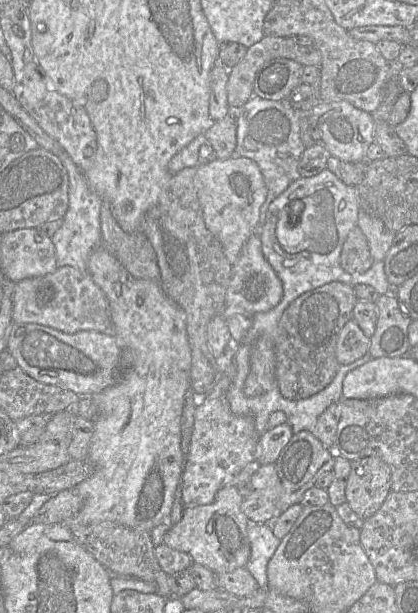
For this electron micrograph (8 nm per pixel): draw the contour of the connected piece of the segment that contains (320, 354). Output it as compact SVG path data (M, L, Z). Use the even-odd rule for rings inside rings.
M330 282L300 295L285 309L278 324L275 344L276 380L283 397L306 399L332 382L340 367L336 359L337 339L343 326L353 320L357 300L354 287Z

